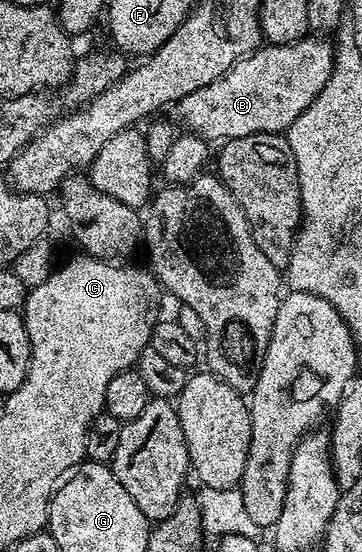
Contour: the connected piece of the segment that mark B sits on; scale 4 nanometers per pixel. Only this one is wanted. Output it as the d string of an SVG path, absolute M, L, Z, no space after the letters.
M312 34L305 35L303 40L272 42L267 46L261 46L252 55L237 61L216 81L176 101L172 106L173 121L187 133L201 136L209 142L246 138L255 132L287 133L294 120L317 100L318 94L322 93L322 88L330 78L332 67L335 65L335 52L331 39L317 38Z

